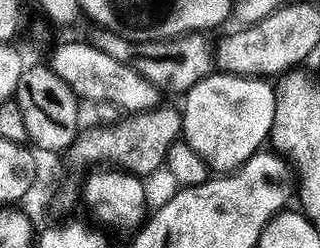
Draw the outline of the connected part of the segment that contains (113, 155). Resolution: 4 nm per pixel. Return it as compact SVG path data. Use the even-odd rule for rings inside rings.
M163 104L155 110L145 110L142 114L129 114L116 124L97 124L94 130L82 129L67 151L68 161L88 168L108 164L124 170L126 174L136 174L142 180L149 180L157 169L161 170L166 165L170 148L178 143L184 131L182 113L167 106Z

